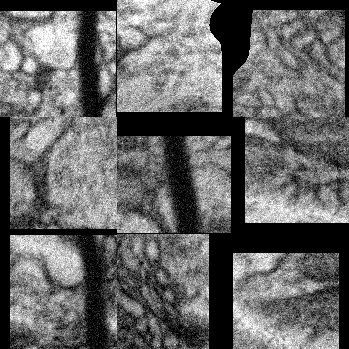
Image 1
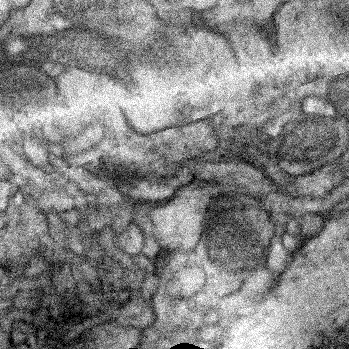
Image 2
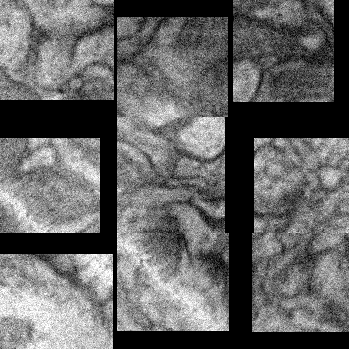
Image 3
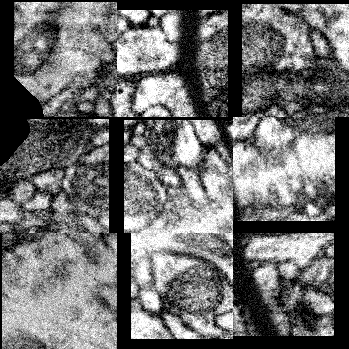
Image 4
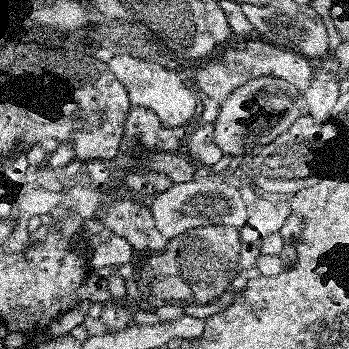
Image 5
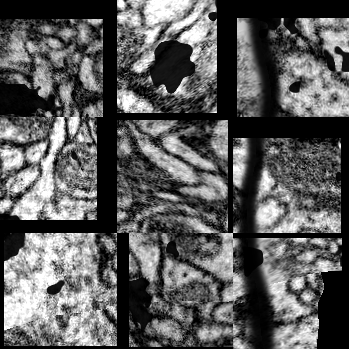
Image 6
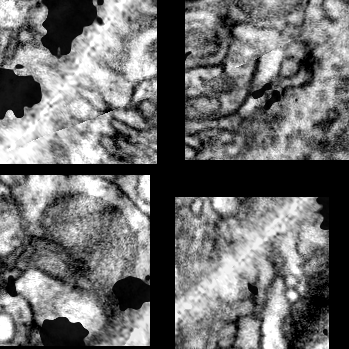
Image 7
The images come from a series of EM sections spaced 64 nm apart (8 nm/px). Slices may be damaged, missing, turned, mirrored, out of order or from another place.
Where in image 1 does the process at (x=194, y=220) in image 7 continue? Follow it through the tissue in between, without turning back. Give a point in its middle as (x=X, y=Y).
(x=43, y=138)

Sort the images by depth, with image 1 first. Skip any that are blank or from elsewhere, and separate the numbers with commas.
1, 2, 3, 4, 5, 6, 7

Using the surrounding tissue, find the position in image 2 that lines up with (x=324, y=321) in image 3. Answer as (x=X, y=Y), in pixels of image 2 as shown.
(x=87, y=318)

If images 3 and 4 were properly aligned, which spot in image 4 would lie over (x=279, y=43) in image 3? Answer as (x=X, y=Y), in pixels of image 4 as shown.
(x=296, y=92)

